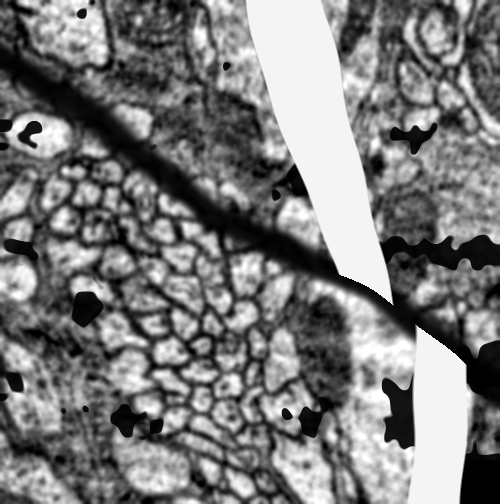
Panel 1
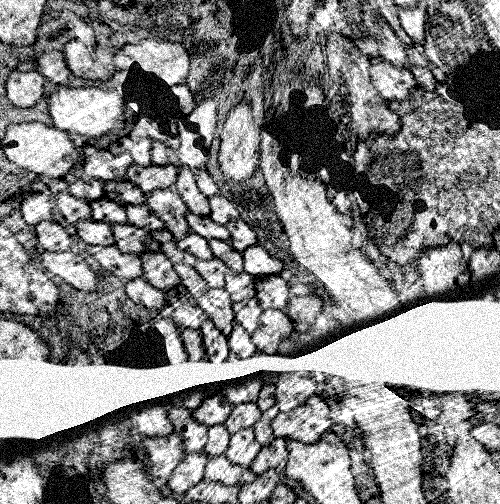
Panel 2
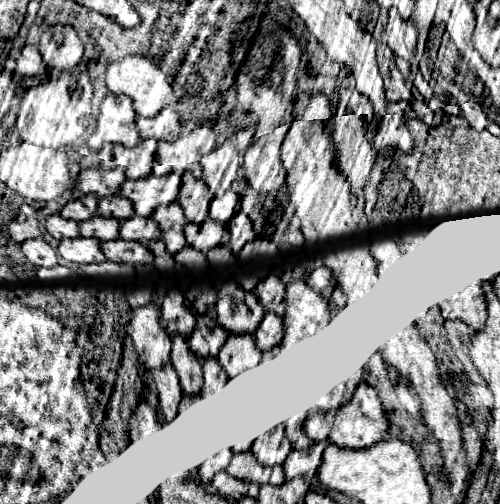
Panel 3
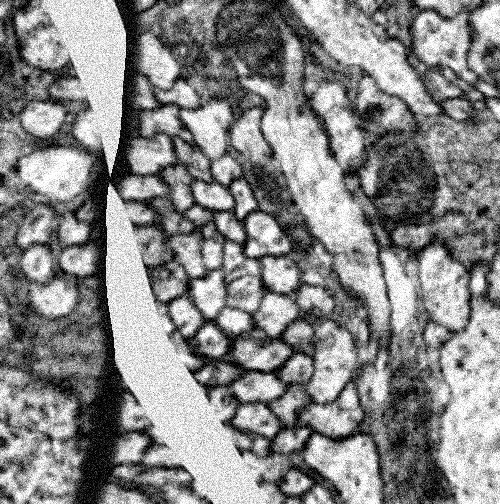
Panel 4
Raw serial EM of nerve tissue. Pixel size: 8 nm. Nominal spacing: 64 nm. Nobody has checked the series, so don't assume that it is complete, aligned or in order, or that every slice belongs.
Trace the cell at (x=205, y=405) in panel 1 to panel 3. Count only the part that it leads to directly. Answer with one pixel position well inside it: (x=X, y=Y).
(x=215, y=383)

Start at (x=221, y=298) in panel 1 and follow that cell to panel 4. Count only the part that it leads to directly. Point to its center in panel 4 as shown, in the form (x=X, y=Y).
(x=245, y=294)

